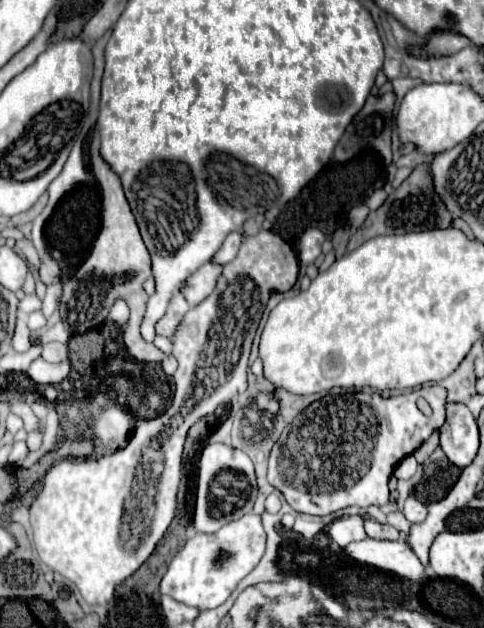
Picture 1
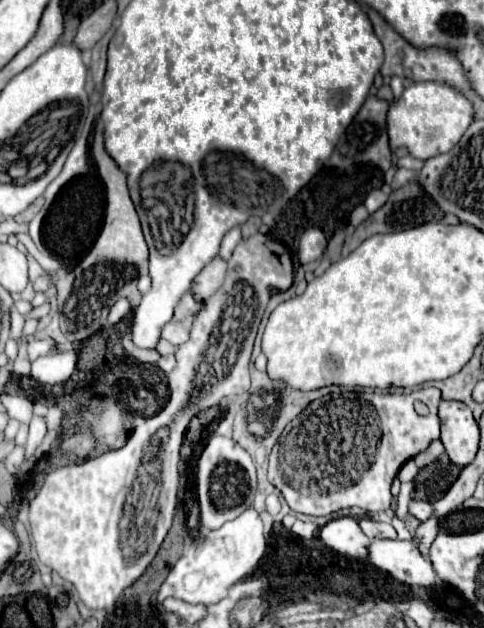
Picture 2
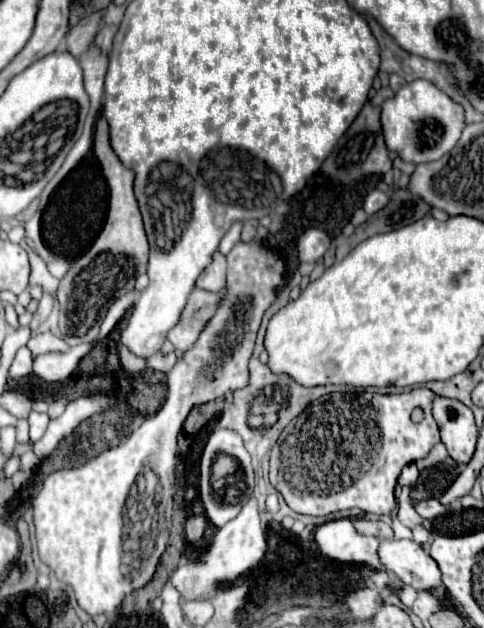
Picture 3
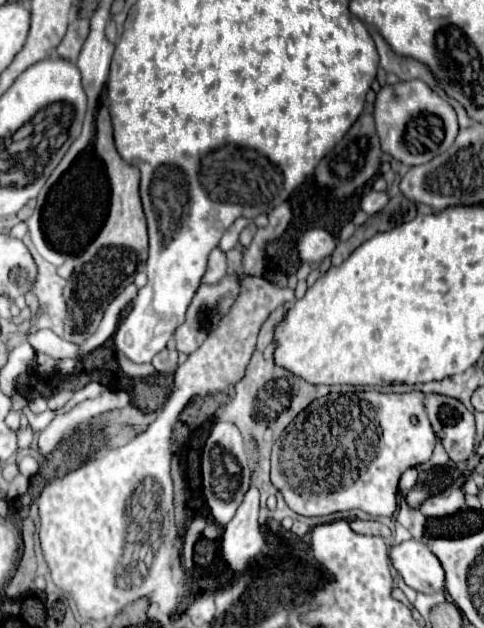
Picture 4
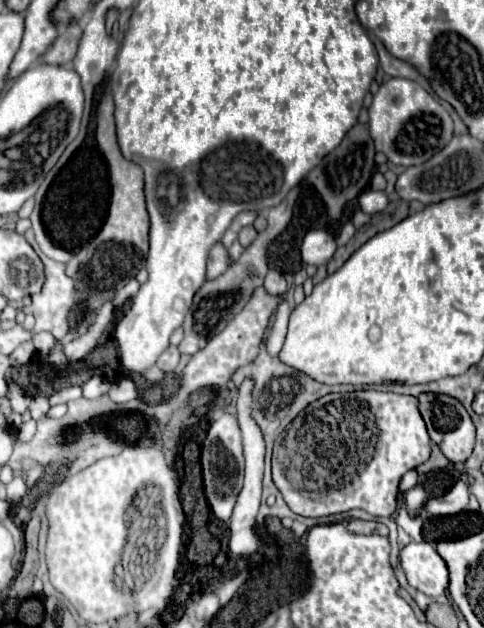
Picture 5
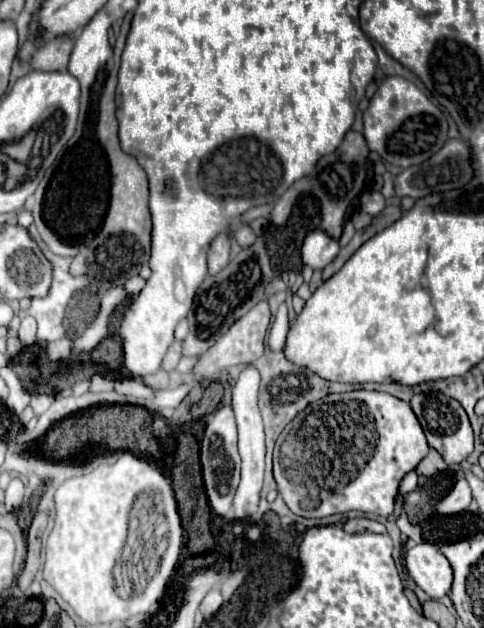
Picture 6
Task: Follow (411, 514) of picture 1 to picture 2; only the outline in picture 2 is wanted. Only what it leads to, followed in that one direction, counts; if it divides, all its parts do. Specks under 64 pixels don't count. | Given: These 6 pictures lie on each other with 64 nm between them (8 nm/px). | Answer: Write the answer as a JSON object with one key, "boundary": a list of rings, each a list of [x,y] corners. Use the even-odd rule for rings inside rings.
{"boundary":[[[412,500],[412,502],[408,504],[408,510],[410,510],[410,514],[412,514],[414,518],[418,518],[420,522],[424,522],[424,520],[428,520],[430,514],[432,514],[432,504],[430,504],[430,502],[422,502],[422,500]]]}

